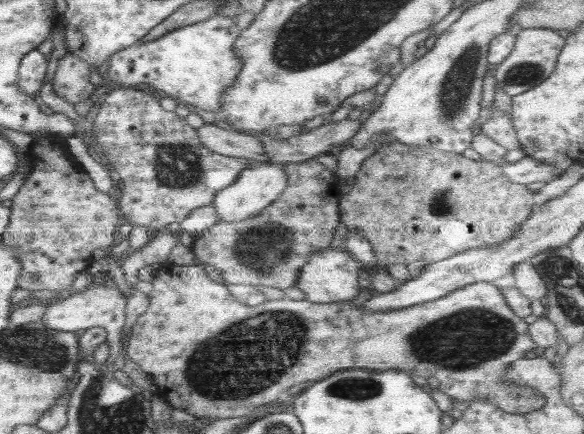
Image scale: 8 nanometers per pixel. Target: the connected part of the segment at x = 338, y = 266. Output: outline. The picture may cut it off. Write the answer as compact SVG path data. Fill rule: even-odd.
M329 246L326 250L316 253L307 265L302 266L294 287L305 292L305 299L314 303L329 304L355 300L360 291L358 279L364 276L362 266L363 264L355 261L355 258L352 258L342 247L332 249Z

